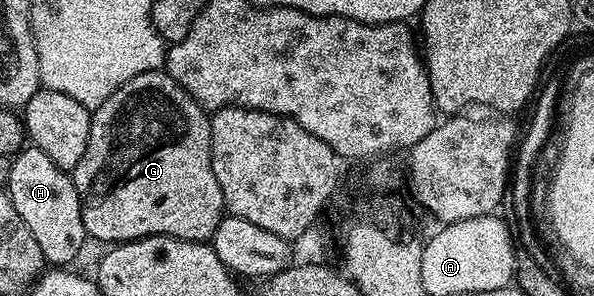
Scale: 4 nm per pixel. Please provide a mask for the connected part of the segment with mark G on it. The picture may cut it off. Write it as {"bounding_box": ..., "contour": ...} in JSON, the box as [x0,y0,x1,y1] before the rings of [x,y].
{"bounding_box":[72,69,226,245],"contour":[[[164,69],[140,73],[140,77],[132,77],[132,81],[124,81],[104,105],[93,108],[90,116],[90,132],[88,133],[88,149],[84,149],[84,157],[74,166],[72,178],[76,185],[76,193],[80,197],[80,213],[84,217],[84,229],[91,240],[99,239],[105,245],[130,243],[133,239],[146,239],[150,235],[170,235],[173,239],[191,239],[194,243],[205,243],[213,240],[220,221],[224,218],[226,202],[220,193],[220,181],[216,181],[216,173],[212,173],[212,157],[210,156],[210,115],[201,103],[197,103],[191,95],[187,95],[176,80]]]}

